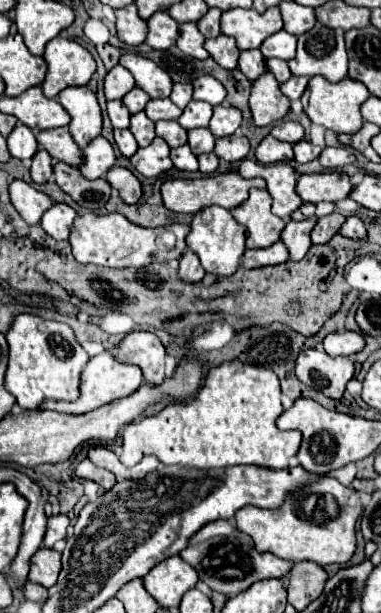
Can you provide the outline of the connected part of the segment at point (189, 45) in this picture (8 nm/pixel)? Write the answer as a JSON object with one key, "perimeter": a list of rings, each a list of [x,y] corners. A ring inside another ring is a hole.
{"perimeter":[[[183,23],[179,27],[179,39],[177,39],[177,47],[185,53],[191,55],[195,59],[207,59],[209,53],[203,47],[205,37],[199,33],[195,23]]]}

